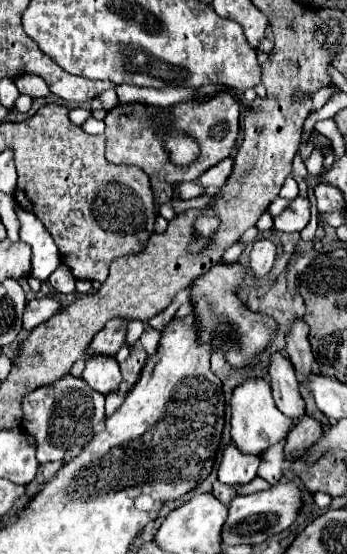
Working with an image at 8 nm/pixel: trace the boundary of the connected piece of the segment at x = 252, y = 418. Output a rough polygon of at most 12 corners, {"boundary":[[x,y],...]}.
{"boundary":[[269,381],[233,389],[231,437],[261,455],[295,423],[277,409]]}

